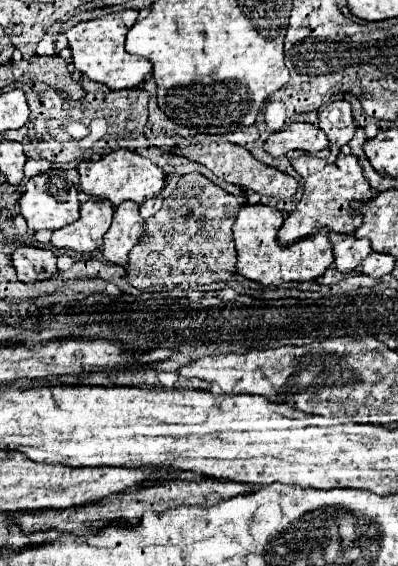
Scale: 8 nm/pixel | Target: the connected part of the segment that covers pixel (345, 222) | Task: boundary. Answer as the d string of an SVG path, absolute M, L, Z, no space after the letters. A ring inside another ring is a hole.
M345 154L345 158L337 158L333 164L323 158L321 162L305 162L305 192L299 200L297 208L285 218L277 238L281 244L293 244L309 234L313 234L317 228L327 226L329 230L341 232L341 234L353 234L361 226L361 214L351 208L351 200L369 200L371 198L371 186L367 178L363 176L363 168L359 160L353 154ZM341 164L345 166L345 172L341 172ZM351 166L351 168L349 168ZM341 174L347 180L341 180Z

